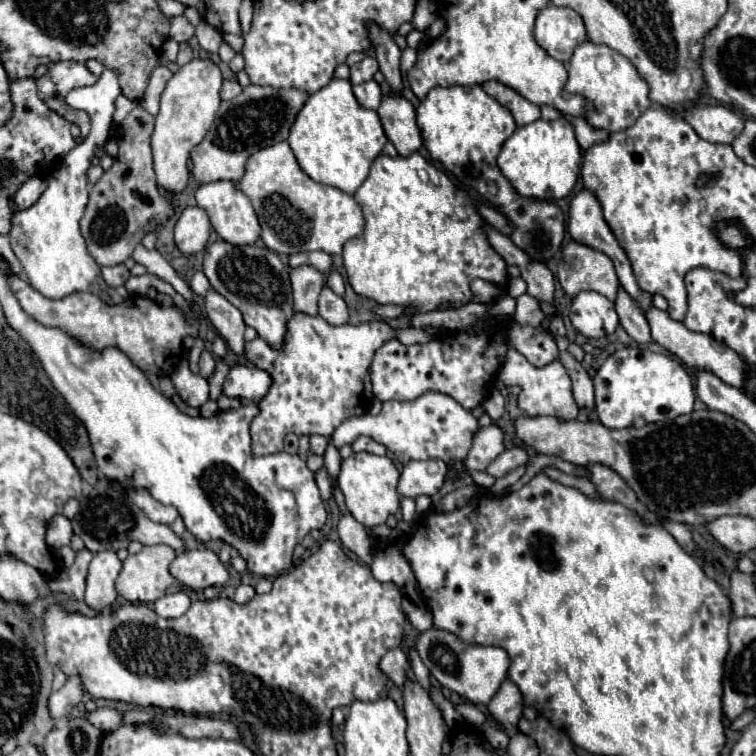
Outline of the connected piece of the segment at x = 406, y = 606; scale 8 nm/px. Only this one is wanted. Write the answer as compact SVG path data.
M403 598L403 610L405 610L409 622L411 622L419 632L425 632L425 630L431 630L431 628L433 628L433 616L429 614L427 608L413 606L407 598Z

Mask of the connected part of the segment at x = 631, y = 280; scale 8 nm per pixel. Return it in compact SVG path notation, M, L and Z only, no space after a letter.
M581 190L581 192L573 198L571 208L569 208L569 234L571 234L571 238L573 238L577 244L591 246L591 248L595 248L595 250L599 250L599 252L603 252L603 254L607 254L607 256L613 260L615 270L617 270L617 276L621 278L621 286L641 304L643 310L645 310L645 306L651 304L651 296L639 290L637 280L635 280L633 270L631 270L631 262L629 262L629 258L627 258L625 250L619 246L617 238L613 236L611 228L607 226L607 222L605 222L605 218L603 218L603 212L601 212L601 204L597 202L597 196L595 196L593 192Z

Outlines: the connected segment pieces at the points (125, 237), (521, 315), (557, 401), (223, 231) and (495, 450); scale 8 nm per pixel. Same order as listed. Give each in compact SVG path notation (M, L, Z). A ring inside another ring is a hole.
M137 106L125 118L125 122L115 128L113 136L119 144L119 156L115 158L113 168L107 170L101 180L91 188L89 204L81 220L81 232L87 240L89 254L99 266L123 264L131 256L135 244L141 242L143 234L173 214L171 200L163 196L163 192L159 192L155 182L149 148L153 122L155 118L141 106Z
M527 293L521 294L517 298L517 310L515 310L513 318L521 326L531 326L531 328L543 330L543 326L540 326L544 319L541 305L537 299L532 296L527 296Z
M509 350L507 358L501 366L501 384L503 386L521 386L521 394L517 398L519 408L527 414L527 416L555 416L559 420L573 420L577 418L577 404L573 400L573 388L571 388L571 378L567 368L559 362L553 360L547 366L533 366L523 354L519 354L517 350ZM507 366L513 366L515 370L507 370Z
M217 180L217 182L201 184L195 192L195 198L197 198L197 206L205 208L205 212L211 218L211 224L213 224L215 232L225 242L233 242L237 246L243 246L243 244L255 244L259 240L261 226L259 226L257 214L253 210L253 204L249 202L249 198L243 194L239 182Z
M497 424L479 428L479 432L473 438L473 446L465 458L467 470L485 472L487 466L505 450L503 438L505 438L505 432Z

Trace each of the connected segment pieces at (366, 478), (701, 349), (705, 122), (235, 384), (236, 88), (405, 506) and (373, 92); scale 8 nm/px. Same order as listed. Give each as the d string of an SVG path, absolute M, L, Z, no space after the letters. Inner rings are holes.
M359 452L341 462L341 472L337 476L337 488L345 496L345 506L351 516L367 528L375 528L387 520L389 514L399 510L399 494L397 494L399 470L387 456L375 456L369 452Z
M653 304L645 310L645 318L649 322L649 328L651 328L651 338L653 342L661 344L663 348L667 348L673 356L677 356L683 364L687 366L695 366L699 370L711 370L715 376L719 376L723 382L735 386L735 388L743 388L743 380L747 376L747 364L745 360L729 350L729 346L725 346L723 342L715 340L711 334L701 334L701 332L693 332L689 330L683 322L677 322L669 316L667 310L659 310L655 308Z
M697 106L685 112L685 120L707 142L731 144L745 126L745 118L725 106Z
M233 366L225 378L223 394L229 398L247 398L251 402L261 400L269 390L269 374L253 366Z
M223 80L223 88L221 88L221 100L233 100L235 96L241 94L241 86L239 82L231 82L231 80Z
M401 498L401 514L403 514L403 522L413 522L415 520L415 502L413 502L413 498Z
M369 80L369 82L363 82L361 86L353 86L353 94L357 98L357 102L363 106L363 108L371 108L371 110L377 110L379 104L381 104L381 88L375 80Z

